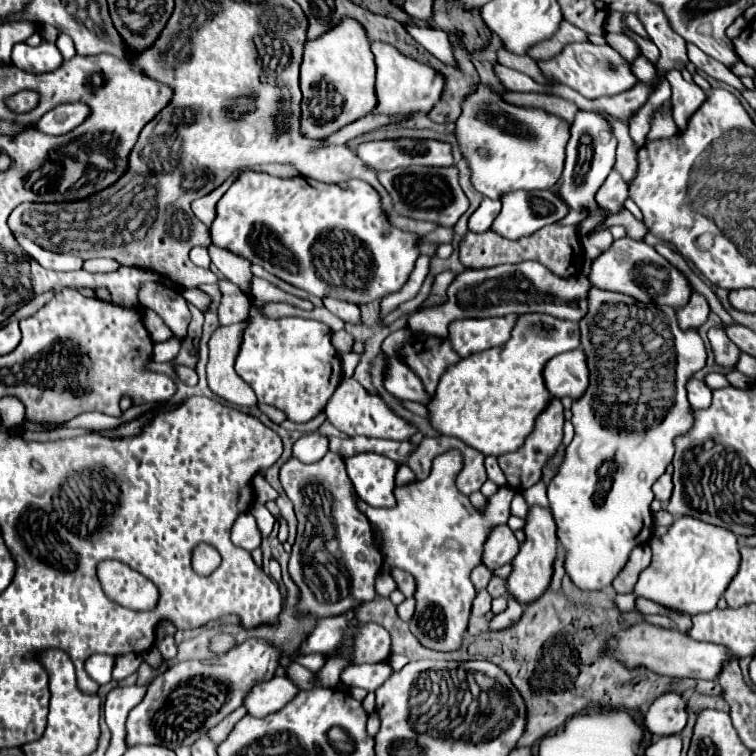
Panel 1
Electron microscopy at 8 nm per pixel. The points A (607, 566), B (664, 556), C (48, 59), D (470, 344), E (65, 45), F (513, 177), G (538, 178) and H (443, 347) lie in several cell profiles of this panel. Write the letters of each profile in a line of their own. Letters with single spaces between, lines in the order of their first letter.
A
B
C
D
E
F G
H

